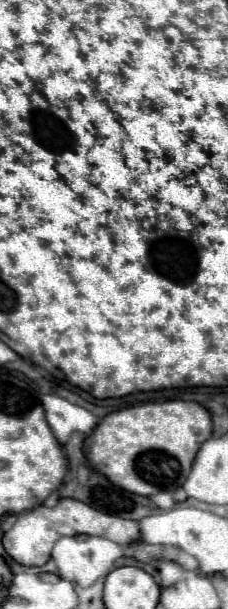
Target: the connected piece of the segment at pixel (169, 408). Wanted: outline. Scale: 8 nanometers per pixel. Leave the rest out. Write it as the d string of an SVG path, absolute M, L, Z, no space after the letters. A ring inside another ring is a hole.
M168 399L132 405L109 413L83 443L89 465L115 487L151 497L165 489L179 489L203 441L211 437L211 415L199 403Z

